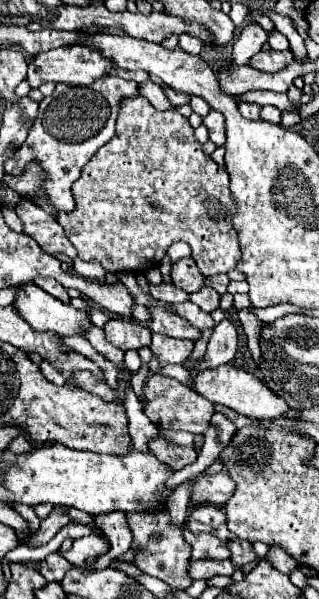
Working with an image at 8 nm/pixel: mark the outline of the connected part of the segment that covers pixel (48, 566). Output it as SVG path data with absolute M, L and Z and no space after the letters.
M57 552L48 555L39 564L39 572L48 580L48 582L60 582L67 570L71 568L77 568L80 572L89 573L87 564L85 569L77 567L58 555Z

